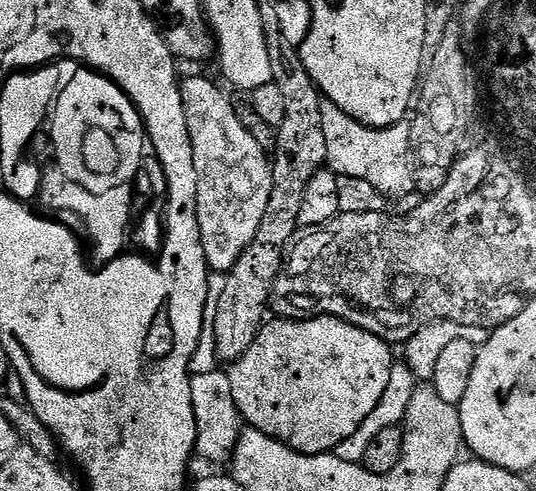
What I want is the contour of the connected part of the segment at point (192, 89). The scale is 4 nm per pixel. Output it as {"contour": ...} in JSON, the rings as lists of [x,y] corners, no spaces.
{"contour":[[[183,79],[179,92],[183,98],[183,113],[187,122],[188,136],[193,151],[195,170],[195,218],[194,226],[199,226],[197,238],[205,253],[208,268],[212,272],[230,272],[244,252],[256,241],[259,227],[268,218],[271,193],[274,189],[272,160],[263,152],[263,147],[247,132],[245,124],[239,120],[235,107],[223,96],[223,91],[207,79]]]}

